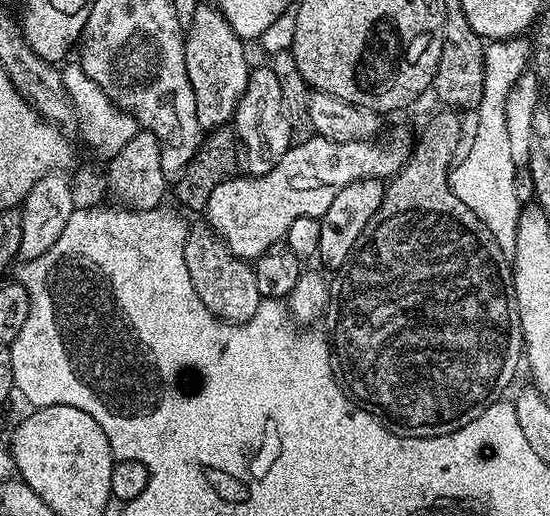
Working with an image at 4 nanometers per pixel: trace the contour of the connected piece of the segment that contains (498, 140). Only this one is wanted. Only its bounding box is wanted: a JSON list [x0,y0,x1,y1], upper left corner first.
[449,38,533,257]

